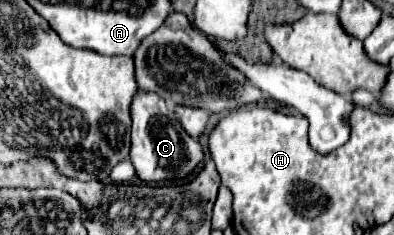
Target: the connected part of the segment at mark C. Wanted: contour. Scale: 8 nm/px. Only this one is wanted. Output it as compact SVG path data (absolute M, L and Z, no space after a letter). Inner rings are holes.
M144 91L136 93L136 101L132 101L132 147L130 147L130 161L134 165L136 177L148 185L184 179L202 163L202 159L204 159L202 145L182 129L178 119L170 119L170 111L164 99L156 97L156 93Z

